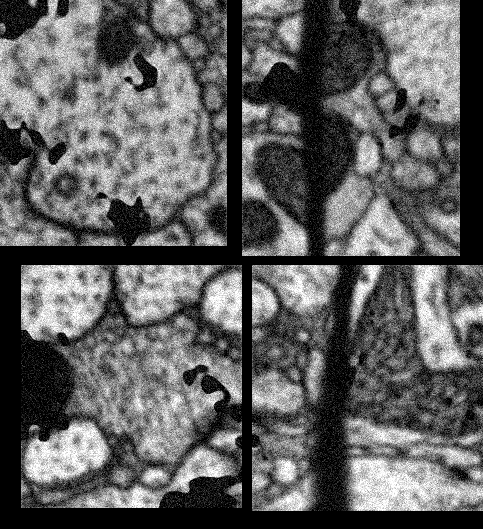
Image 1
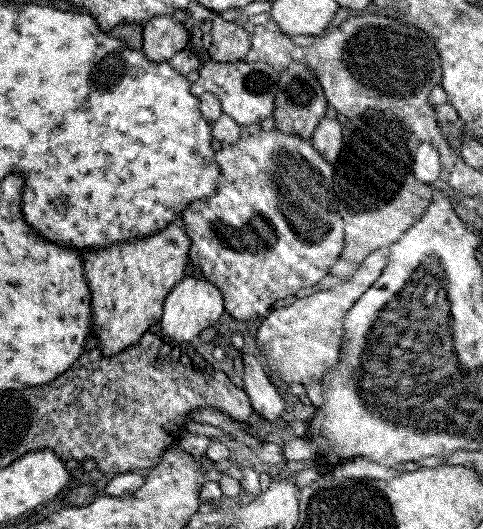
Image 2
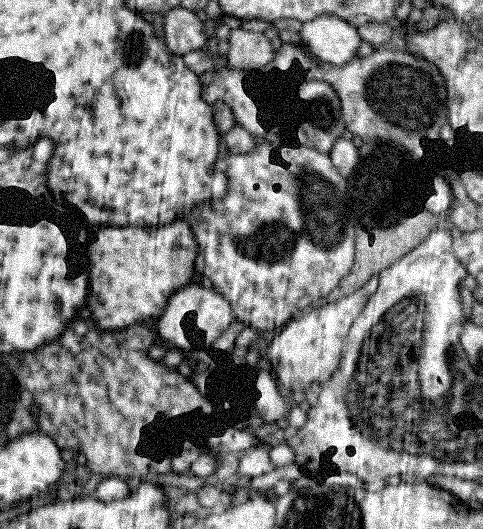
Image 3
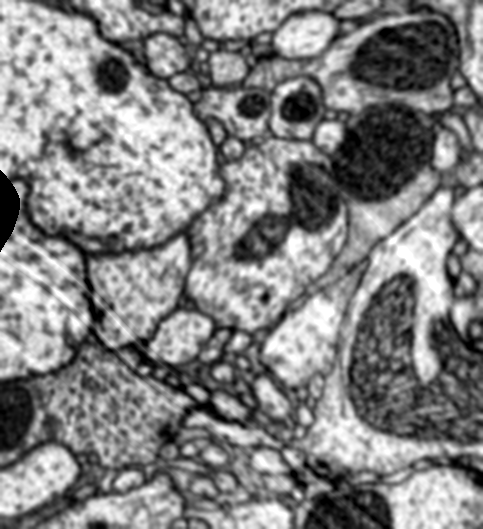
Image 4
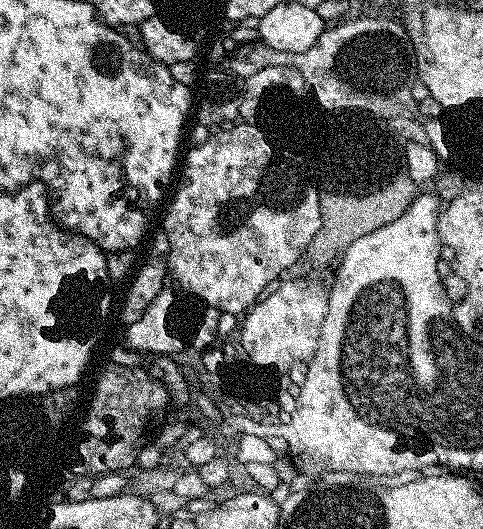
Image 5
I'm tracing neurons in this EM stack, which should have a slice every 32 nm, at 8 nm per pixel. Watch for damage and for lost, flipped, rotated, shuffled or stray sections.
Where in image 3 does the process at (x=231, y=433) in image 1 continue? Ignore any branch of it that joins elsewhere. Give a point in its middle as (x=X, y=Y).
(x=180, y=463)

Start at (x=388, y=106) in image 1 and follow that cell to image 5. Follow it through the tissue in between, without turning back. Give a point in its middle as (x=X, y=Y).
(x=433, y=107)

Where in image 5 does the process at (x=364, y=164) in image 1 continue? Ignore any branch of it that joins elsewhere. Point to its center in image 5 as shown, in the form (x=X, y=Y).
(x=423, y=161)

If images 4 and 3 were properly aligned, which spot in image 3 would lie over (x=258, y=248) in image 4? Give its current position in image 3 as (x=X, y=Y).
(x=267, y=252)

